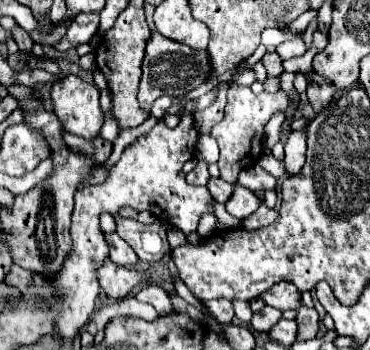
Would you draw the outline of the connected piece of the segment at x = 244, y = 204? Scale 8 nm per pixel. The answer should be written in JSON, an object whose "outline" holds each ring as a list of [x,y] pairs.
{"outline":[[[237,185],[233,197],[225,203],[225,208],[230,215],[237,219],[247,219],[249,215],[253,215],[259,207],[259,199],[253,191]]]}

